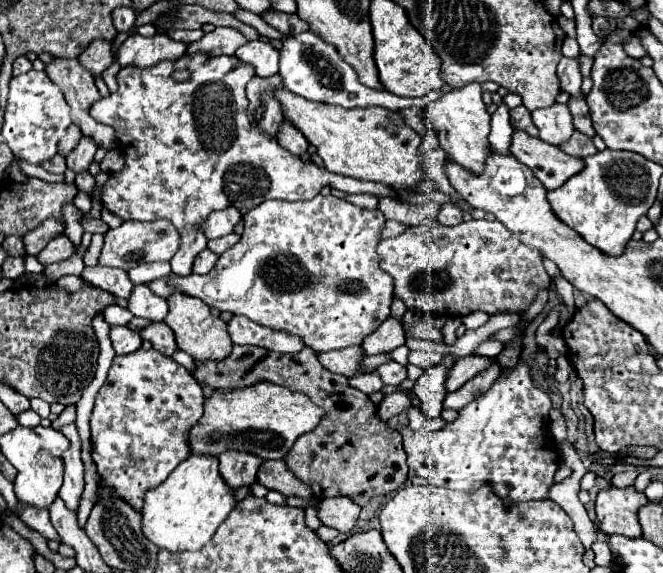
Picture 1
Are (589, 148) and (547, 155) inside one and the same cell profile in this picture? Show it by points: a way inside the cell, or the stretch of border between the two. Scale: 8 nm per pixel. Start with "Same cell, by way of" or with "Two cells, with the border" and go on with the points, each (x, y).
Two cells, with the border (558, 146), (563, 152), (565, 152), (565, 154), (568, 154), (569, 156), (579, 157), (582, 159)

